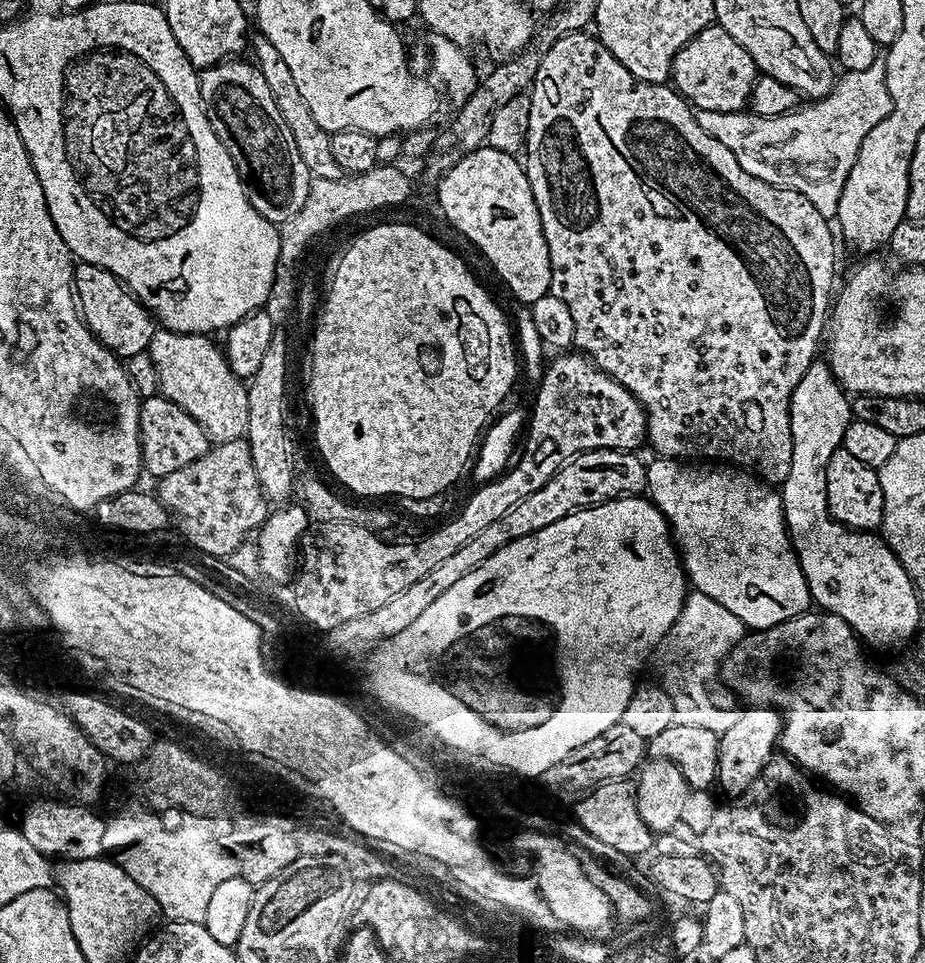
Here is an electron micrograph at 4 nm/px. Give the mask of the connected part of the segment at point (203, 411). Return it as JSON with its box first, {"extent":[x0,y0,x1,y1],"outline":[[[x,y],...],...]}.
{"extent":[147,327,249,444],"outline":[[[159,327],[151,336],[147,354],[158,378],[159,395],[174,402],[204,430],[215,444],[243,439],[249,426],[247,385],[229,368],[223,351],[203,333],[170,331]]]}

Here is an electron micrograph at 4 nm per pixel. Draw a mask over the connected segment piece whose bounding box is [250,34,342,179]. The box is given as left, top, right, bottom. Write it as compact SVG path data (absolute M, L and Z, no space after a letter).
M253 35L250 40L250 52L256 55L255 66L262 74L262 78L266 78L266 86L270 86L274 106L278 106L278 114L282 114L286 126L290 126L290 134L294 134L294 142L298 145L298 154L302 154L302 162L306 162L313 177L340 178L342 173L338 162L334 162L334 154L330 154L329 133L324 132L322 126L318 126L318 122L314 122L314 114L310 114L310 106L306 106L306 98L298 94L298 86L294 86L294 77L290 75L290 69L282 59L282 54L278 54L274 42L270 42L262 35Z

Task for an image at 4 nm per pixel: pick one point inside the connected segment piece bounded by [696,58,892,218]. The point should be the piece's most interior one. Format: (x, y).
(811, 149)

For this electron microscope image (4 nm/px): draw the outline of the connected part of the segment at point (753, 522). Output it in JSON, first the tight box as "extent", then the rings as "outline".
{"extent":[646,458,812,630],"outline":[[[667,458],[647,461],[646,482],[647,495],[668,519],[672,539],[684,565],[684,575],[695,591],[721,603],[748,630],[775,628],[777,624],[809,611],[812,595],[806,586],[796,551],[792,548],[792,540],[788,537],[780,493],[775,487],[735,466]]]}

